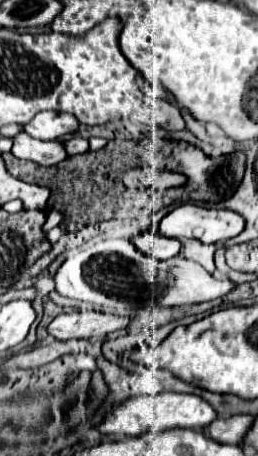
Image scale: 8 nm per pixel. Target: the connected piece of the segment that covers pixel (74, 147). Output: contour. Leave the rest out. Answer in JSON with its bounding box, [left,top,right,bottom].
[64,136,88,156]

